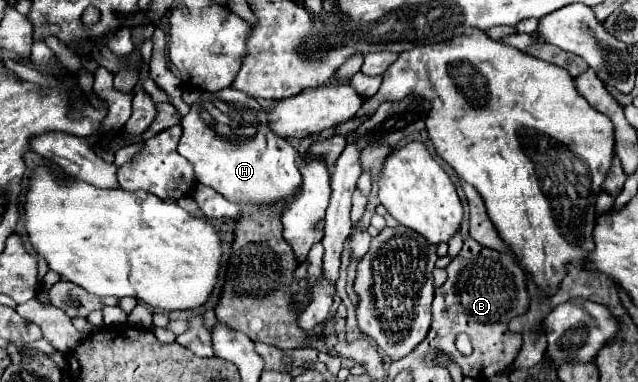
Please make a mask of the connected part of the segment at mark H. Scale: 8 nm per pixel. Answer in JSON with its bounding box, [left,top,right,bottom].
[177,87,301,203]

